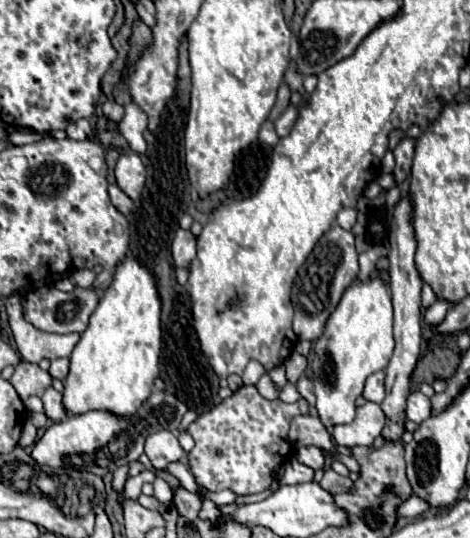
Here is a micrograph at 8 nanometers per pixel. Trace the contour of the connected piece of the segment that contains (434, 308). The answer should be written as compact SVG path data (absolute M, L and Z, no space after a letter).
M437 299L437 301L435 301L435 303L425 311L425 323L431 325L431 327L437 327L437 325L445 319L447 309L449 309L449 303Z

